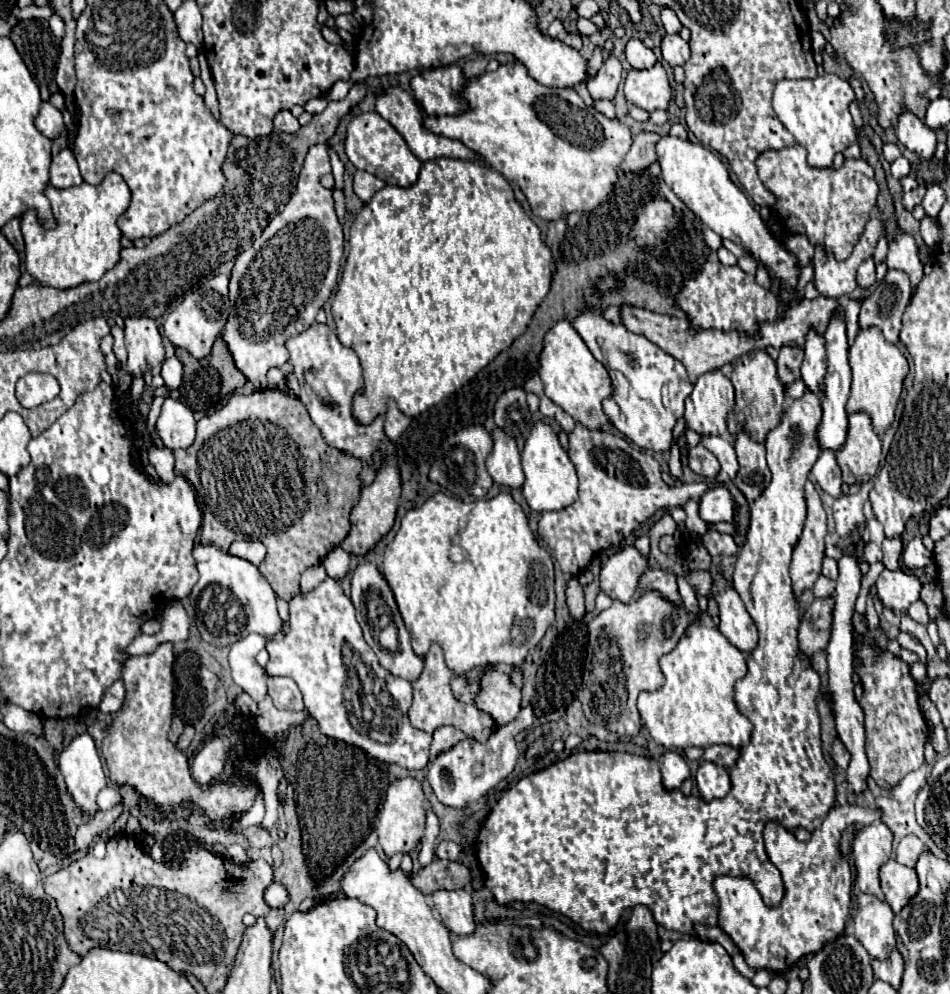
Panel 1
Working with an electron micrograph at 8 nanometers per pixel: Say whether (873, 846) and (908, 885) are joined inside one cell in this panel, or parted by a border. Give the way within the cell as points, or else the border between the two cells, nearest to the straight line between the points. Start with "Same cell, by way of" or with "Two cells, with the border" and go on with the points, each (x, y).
Two cells, with the border (885, 901), (885, 896), (881, 889), (879, 871), (880, 868), (893, 857)

